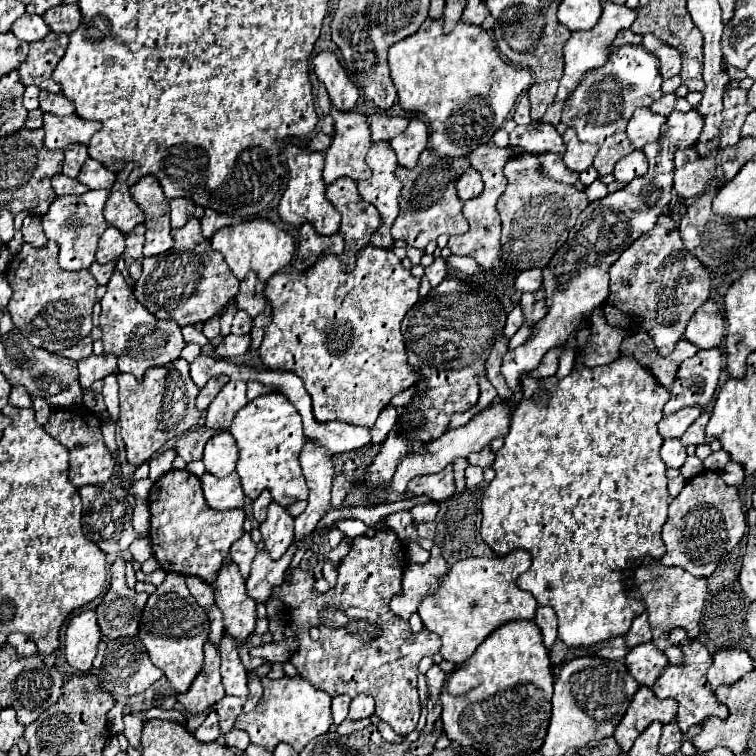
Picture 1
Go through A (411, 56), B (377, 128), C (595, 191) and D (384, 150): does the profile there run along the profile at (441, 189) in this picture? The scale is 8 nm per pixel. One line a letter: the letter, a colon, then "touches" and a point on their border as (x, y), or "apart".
A: touches (439, 153)
B: apart
C: apart
D: touches (398, 207)

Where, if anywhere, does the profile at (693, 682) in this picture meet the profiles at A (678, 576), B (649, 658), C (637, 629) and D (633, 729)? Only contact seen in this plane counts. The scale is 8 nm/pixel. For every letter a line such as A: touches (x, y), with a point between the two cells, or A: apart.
A: touches (682, 657)
B: touches (659, 675)
C: apart
D: touches (667, 698)

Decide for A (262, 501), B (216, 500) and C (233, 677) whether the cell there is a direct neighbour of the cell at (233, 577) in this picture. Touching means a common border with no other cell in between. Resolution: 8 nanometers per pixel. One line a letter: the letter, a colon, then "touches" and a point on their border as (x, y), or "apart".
A: apart
B: apart
C: touches (231, 636)

